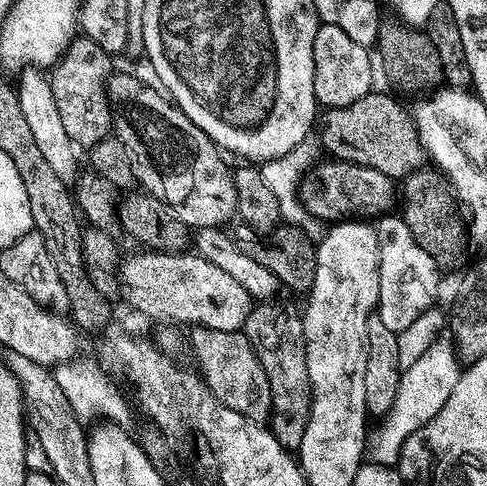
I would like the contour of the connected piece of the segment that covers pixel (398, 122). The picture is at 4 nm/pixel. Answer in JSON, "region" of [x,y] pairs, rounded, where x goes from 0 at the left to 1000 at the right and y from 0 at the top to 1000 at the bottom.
{"region":[[[764,185],[747,193],[747,202],[731,202],[723,218],[676,224],[661,255],[661,288],[680,323],[721,329],[725,337],[770,346],[811,366],[832,366],[873,340],[867,335],[877,333],[879,315],[858,282],[858,257],[850,253],[844,224],[776,187]]]}

